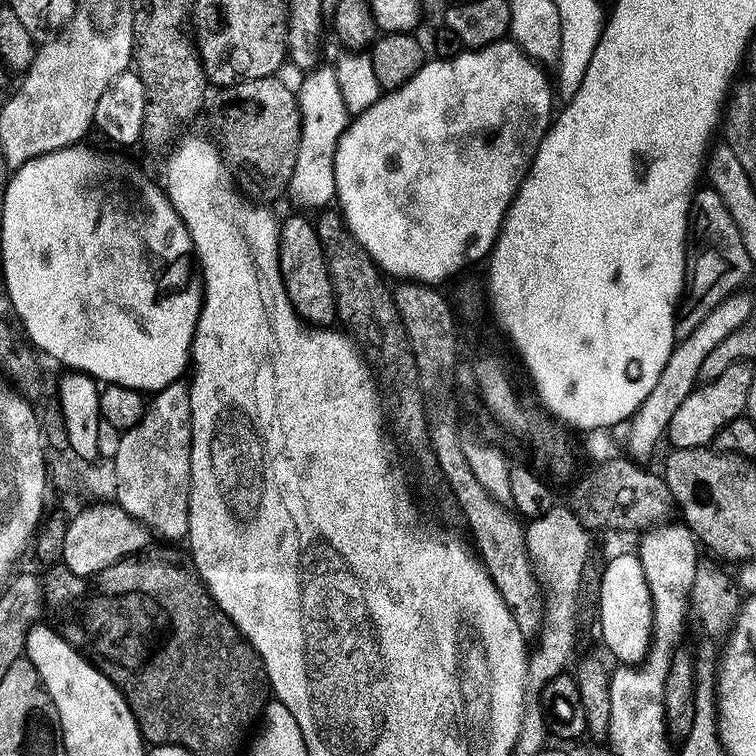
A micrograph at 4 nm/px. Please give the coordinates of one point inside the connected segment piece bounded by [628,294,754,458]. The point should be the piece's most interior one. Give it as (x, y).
(648, 425)

